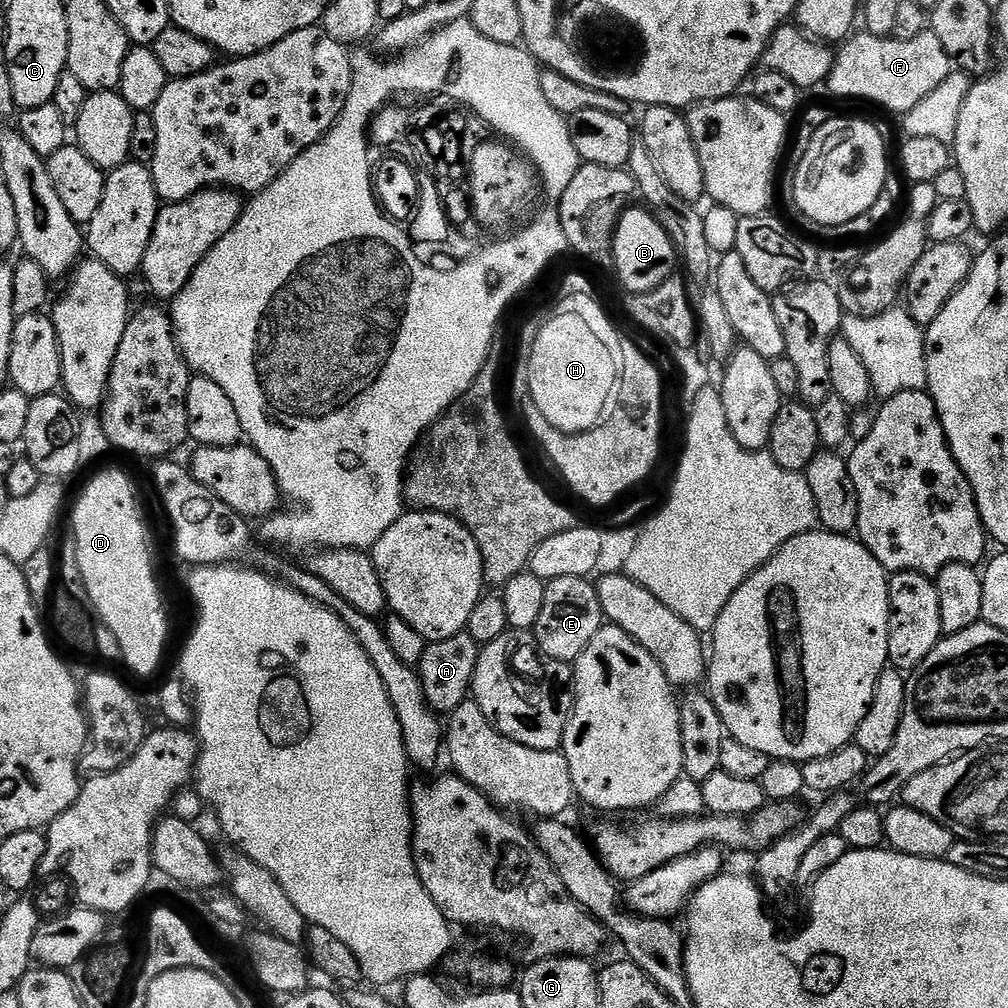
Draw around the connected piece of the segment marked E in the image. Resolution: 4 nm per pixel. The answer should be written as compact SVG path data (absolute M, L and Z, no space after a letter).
M589 577L554 578L545 583L546 595L542 598L542 610L534 629L536 647L545 660L557 660L569 666L590 646L590 641L606 621L602 602L598 602L596 585Z

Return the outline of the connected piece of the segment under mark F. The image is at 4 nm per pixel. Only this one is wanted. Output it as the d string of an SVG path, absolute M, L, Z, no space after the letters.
M930 30L918 34L918 38L898 40L887 36L871 36L869 32L861 31L853 34L839 45L832 62L832 73L828 75L826 88L829 88L836 96L853 96L856 100L873 100L892 112L903 114L914 110L926 94L931 94L941 82L954 70L952 57L946 54L942 42Z

